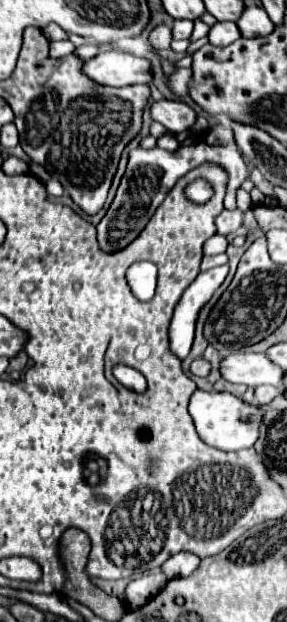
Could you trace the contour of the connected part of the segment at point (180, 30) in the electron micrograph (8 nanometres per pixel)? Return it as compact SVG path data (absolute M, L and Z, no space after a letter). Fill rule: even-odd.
M173 21L171 31L173 39L189 39L189 33L193 31L193 21Z

